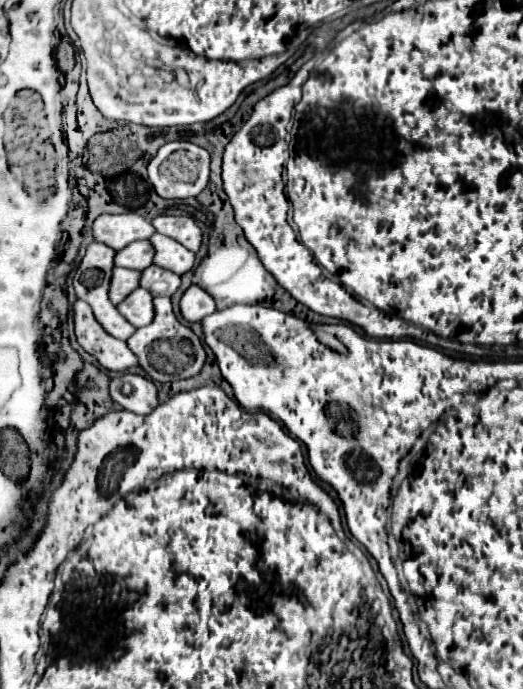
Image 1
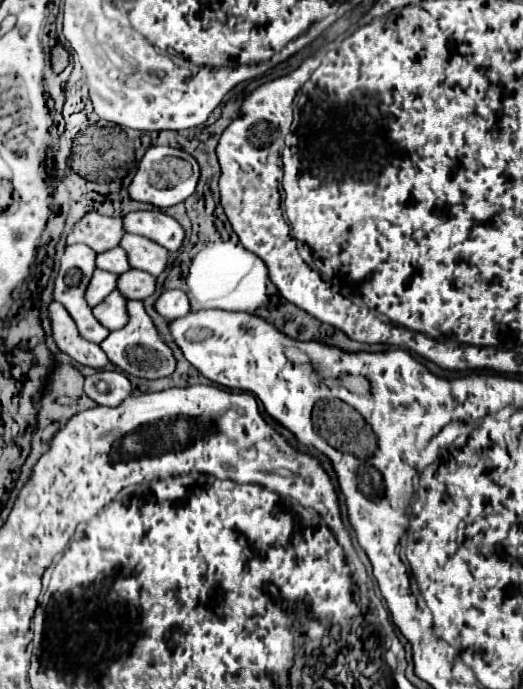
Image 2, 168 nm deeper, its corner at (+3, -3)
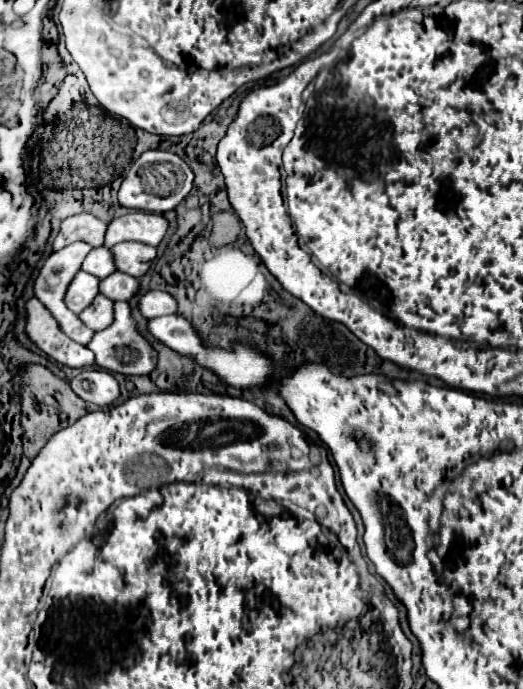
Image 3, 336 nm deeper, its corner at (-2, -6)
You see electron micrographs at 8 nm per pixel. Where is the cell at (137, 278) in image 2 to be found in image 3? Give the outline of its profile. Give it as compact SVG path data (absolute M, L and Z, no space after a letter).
M115 272L101 280L101 294L111 298L113 302L131 300L139 292L139 284L139 278L127 276L125 272Z

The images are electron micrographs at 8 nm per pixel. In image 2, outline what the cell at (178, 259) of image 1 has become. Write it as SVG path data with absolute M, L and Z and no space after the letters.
M124 235L120 241L120 247L126 251L128 263L132 269L142 269L154 277L158 277L166 269L168 251L146 237Z

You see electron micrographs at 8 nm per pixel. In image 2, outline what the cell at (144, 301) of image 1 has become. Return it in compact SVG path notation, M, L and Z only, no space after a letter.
M110 293L102 303L92 309L94 317L110 331L126 325L126 299L120 293Z

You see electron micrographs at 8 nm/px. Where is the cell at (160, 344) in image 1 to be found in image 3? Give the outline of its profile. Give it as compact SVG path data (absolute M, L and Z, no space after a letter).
M115 302L113 324L101 332L95 332L95 336L93 336L91 344L87 344L87 348L91 348L95 352L97 366L101 366L109 372L119 372L119 374L129 374L129 376L147 376L157 368L157 352L151 348L151 344L139 332L137 322L133 320L133 314L131 314L131 306L127 302Z

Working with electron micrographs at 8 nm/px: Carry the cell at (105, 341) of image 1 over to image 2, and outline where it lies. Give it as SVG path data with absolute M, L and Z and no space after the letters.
M52 301L48 305L48 315L50 315L54 343L62 353L72 357L80 365L88 365L94 369L102 369L108 363L102 349L98 349L96 343L78 337L78 331L74 329L74 321L70 321L70 315L66 313L66 309L62 309L62 305Z

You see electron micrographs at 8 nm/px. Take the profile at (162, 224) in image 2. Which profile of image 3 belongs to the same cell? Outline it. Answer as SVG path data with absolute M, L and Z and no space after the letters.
M131 212L109 222L109 228L105 234L105 246L115 246L125 240L135 240L135 242L155 240L155 242L143 242L143 244L159 246L167 230L169 230L169 222L163 214Z

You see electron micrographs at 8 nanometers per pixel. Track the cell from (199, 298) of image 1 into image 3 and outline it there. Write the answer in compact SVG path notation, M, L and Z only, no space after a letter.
M151 290L141 296L139 308L145 318L153 320L153 318L165 316L165 314L177 314L177 300L169 292Z

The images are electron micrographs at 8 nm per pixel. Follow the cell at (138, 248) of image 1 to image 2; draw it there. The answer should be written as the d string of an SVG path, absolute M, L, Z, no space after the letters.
M114 247L114 249L108 249L104 253L98 253L96 255L96 267L110 271L110 273L116 273L116 275L130 269L130 265L126 261L126 251L122 247Z

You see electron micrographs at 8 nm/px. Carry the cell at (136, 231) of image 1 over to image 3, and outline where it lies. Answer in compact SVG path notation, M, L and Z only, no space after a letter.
M77 214L71 216L67 220L63 220L61 230L53 242L53 250L65 248L71 242L83 240L87 244L91 244L93 248L103 246L103 236L107 232L107 224L99 218L95 218L93 214Z

